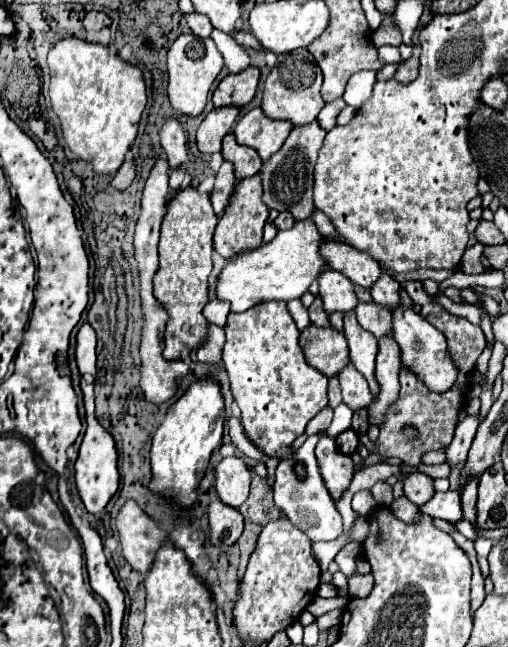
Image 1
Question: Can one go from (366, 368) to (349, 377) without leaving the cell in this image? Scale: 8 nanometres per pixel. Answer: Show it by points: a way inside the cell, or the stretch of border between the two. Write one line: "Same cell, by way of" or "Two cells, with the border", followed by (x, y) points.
Two cells, with the border (351, 363), (368, 381), (370, 390), (374, 395), (374, 401)

